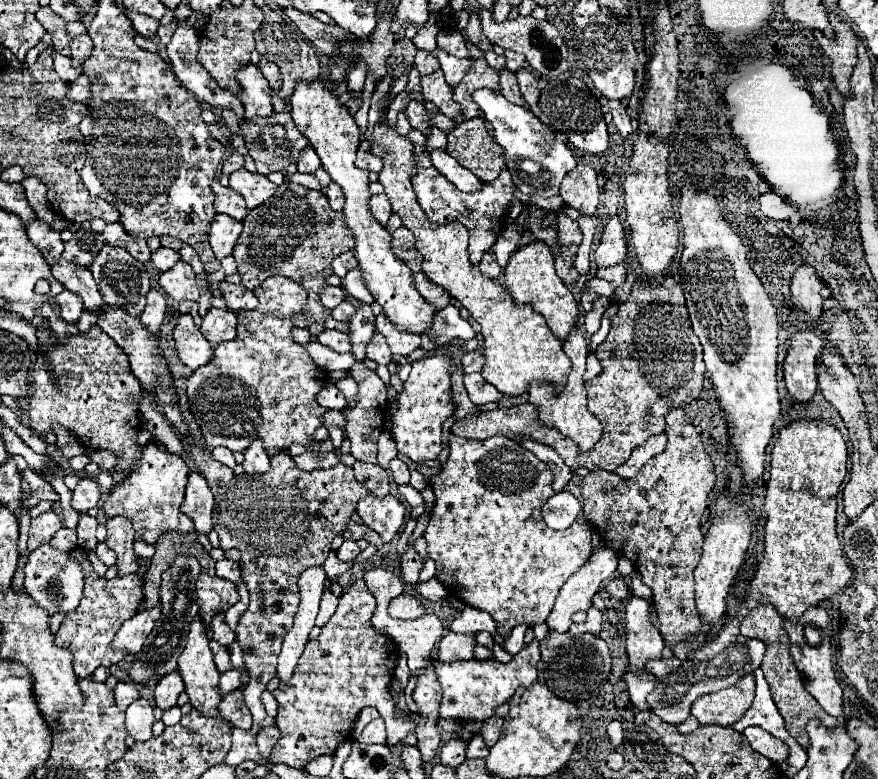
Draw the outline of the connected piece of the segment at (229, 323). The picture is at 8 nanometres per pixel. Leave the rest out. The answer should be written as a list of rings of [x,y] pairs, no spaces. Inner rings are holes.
[[[209,308],[201,322],[201,334],[211,344],[221,344],[235,338],[235,324],[237,324],[237,318],[233,312]]]

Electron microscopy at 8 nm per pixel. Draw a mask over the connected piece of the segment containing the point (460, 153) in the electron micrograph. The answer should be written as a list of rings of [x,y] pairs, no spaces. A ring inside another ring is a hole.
[[[481,118],[459,122],[449,134],[449,144],[445,152],[453,156],[461,166],[469,168],[481,180],[495,180],[503,168],[501,148],[485,132]]]

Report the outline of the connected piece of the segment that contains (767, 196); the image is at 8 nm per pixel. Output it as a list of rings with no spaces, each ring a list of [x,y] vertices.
[[[772,191],[762,194],[759,197],[759,204],[763,214],[774,220],[789,220],[797,212],[791,204],[787,204],[781,196]]]

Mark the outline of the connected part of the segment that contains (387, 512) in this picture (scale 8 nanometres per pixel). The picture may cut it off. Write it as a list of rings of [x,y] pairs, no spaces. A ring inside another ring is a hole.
[[[371,494],[361,500],[361,504],[357,504],[357,512],[363,524],[375,530],[383,538],[383,542],[391,542],[405,520],[405,506],[393,496],[377,498],[375,494]]]

